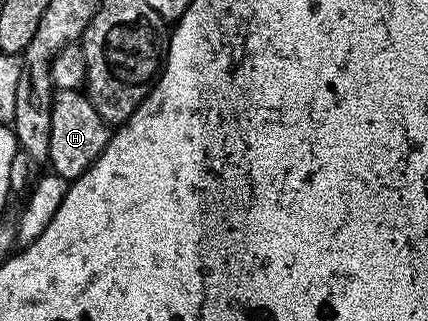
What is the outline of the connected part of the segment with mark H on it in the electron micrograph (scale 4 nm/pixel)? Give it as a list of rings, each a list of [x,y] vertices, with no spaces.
[[[57,90],[53,94],[48,163],[55,174],[69,181],[77,179],[106,149],[109,138],[110,124],[94,109],[83,90]]]

